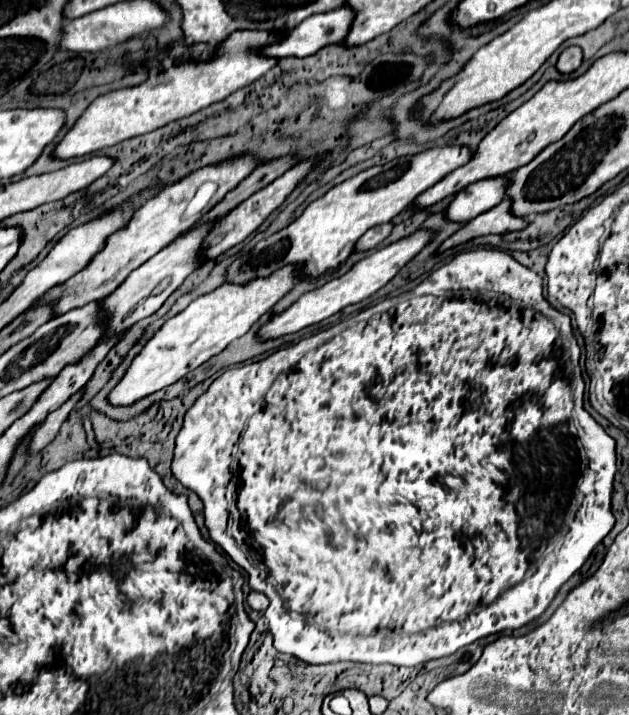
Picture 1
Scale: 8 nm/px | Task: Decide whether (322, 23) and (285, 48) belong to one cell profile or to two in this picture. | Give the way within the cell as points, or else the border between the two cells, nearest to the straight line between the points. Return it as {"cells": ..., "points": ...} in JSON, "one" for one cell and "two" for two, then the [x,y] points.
{"cells":"one","points":[[310,41]]}

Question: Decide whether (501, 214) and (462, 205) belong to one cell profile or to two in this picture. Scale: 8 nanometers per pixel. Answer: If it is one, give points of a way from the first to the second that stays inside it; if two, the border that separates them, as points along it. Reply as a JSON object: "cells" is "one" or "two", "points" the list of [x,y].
{"cells":"two","points":[[466,223],[479,216],[479,214],[494,208],[508,197]]}

